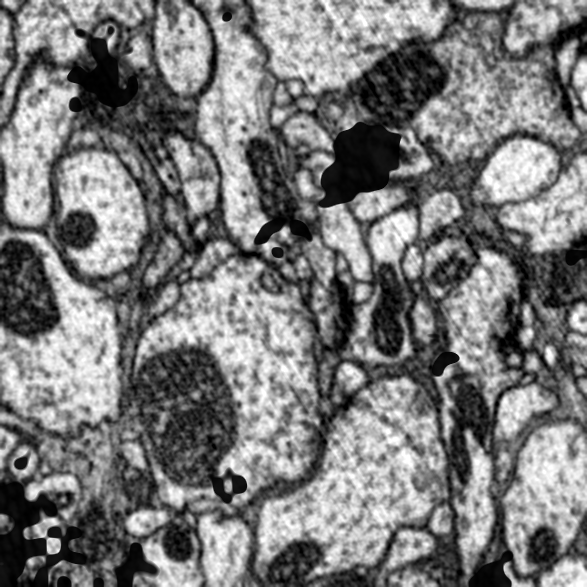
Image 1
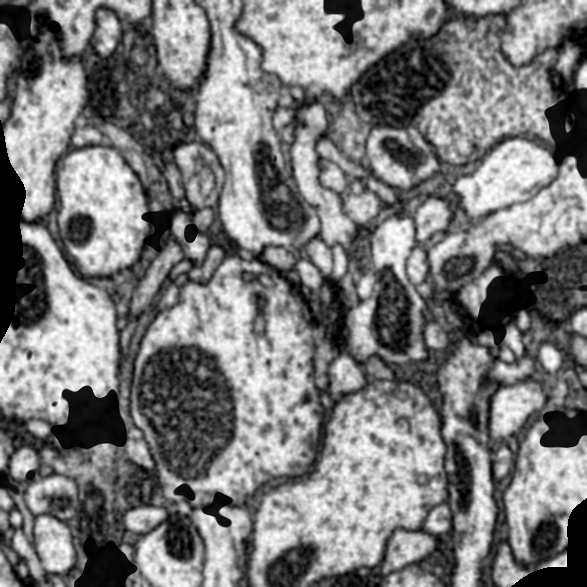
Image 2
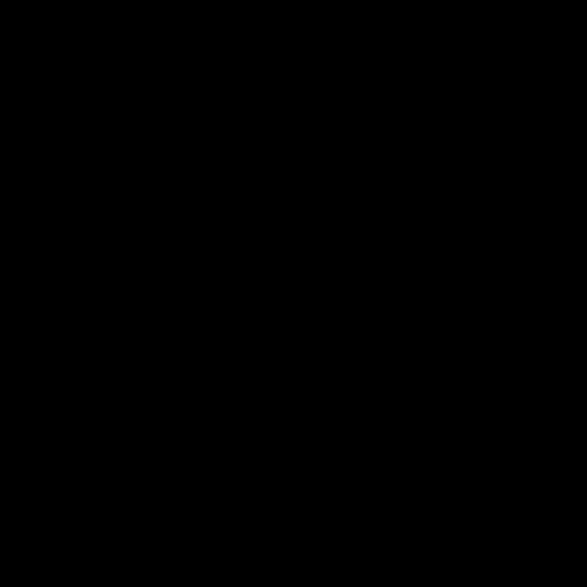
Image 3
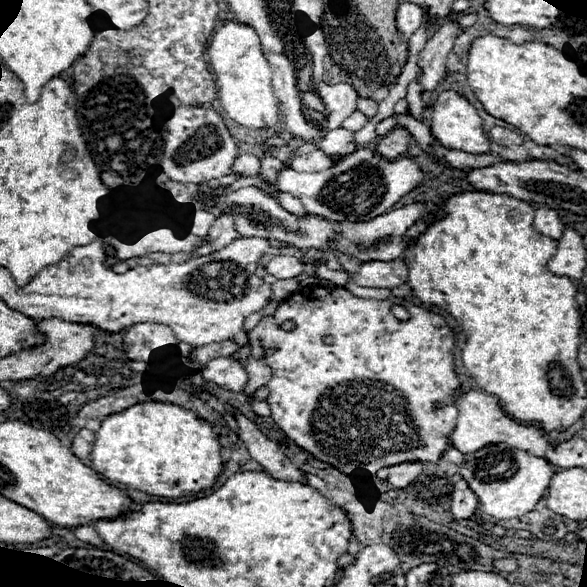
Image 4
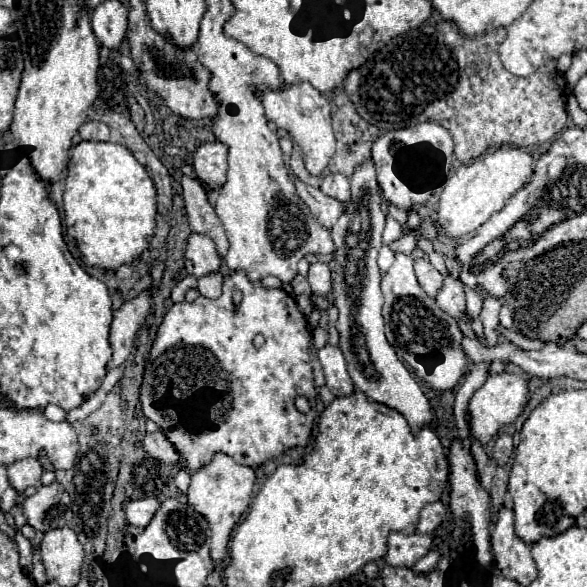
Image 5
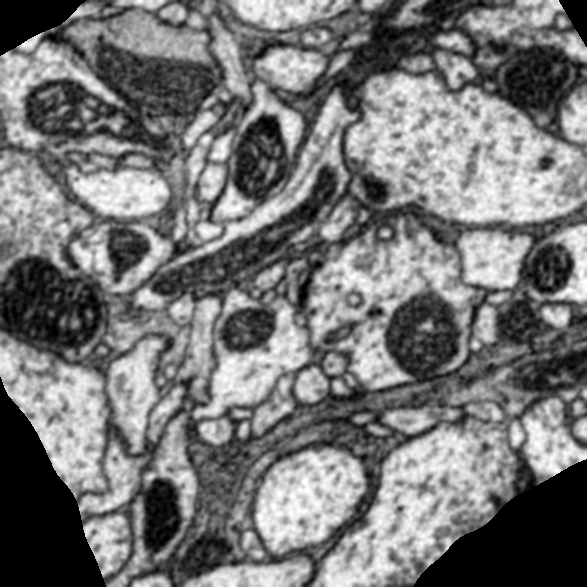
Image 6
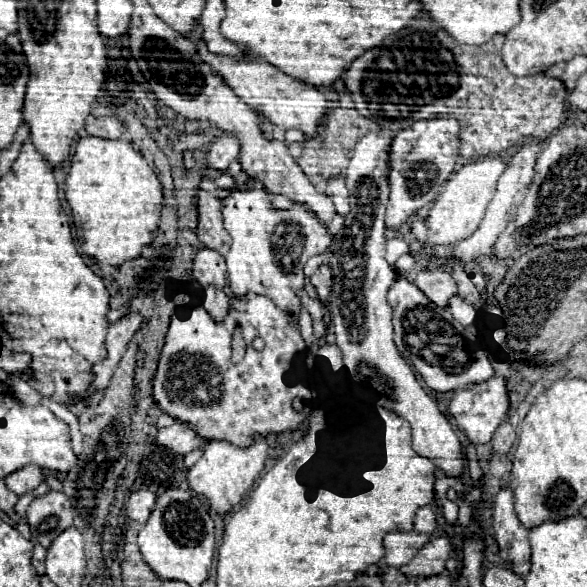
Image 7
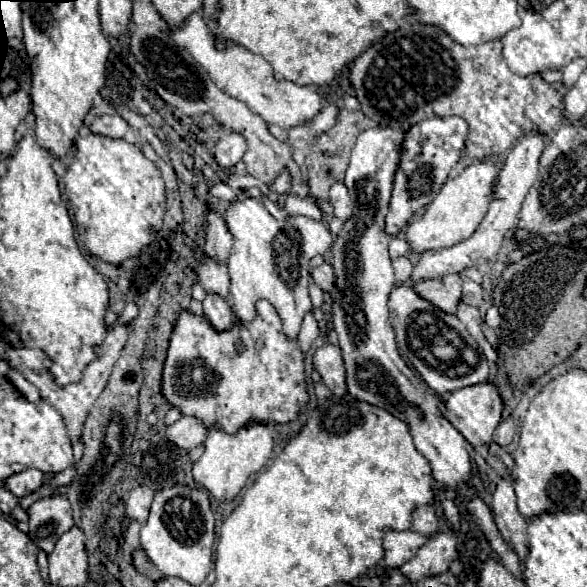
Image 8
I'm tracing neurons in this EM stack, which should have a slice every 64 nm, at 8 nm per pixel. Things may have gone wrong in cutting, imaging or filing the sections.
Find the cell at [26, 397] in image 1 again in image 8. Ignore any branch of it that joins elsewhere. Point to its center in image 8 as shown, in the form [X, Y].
[49, 297]

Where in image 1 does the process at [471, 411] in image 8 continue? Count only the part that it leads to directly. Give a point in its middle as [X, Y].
[518, 405]

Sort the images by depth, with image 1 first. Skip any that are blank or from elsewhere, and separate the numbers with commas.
1, 2, 4, 5, 6, 7, 8

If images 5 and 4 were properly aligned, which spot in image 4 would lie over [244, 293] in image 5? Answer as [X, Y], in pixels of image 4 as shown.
[279, 341]

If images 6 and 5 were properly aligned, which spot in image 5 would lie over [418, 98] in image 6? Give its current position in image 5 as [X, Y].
[398, 501]

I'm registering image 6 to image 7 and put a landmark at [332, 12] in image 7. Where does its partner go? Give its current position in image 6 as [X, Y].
[32, 404]

